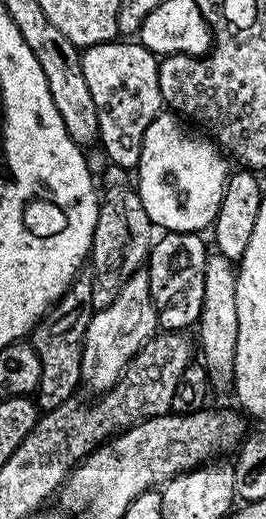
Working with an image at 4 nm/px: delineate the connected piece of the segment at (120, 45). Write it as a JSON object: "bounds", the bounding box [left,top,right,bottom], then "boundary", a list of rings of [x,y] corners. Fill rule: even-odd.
{"bounds":[81,39,163,170],"boundary":[[[115,39],[81,50],[84,79],[96,102],[100,146],[106,157],[122,169],[133,170],[140,159],[142,136],[156,114],[163,112],[159,58],[134,39]]]}

